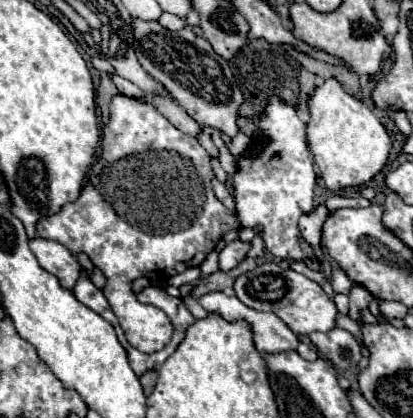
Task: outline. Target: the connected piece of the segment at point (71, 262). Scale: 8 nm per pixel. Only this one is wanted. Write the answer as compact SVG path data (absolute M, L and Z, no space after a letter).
M41 237L31 239L29 247L45 271L55 275L65 289L73 289L75 281L79 279L81 265L69 249L65 249L57 241L49 241L49 239L41 239Z

